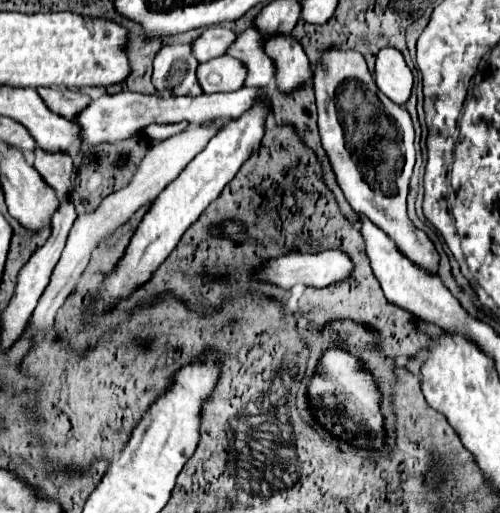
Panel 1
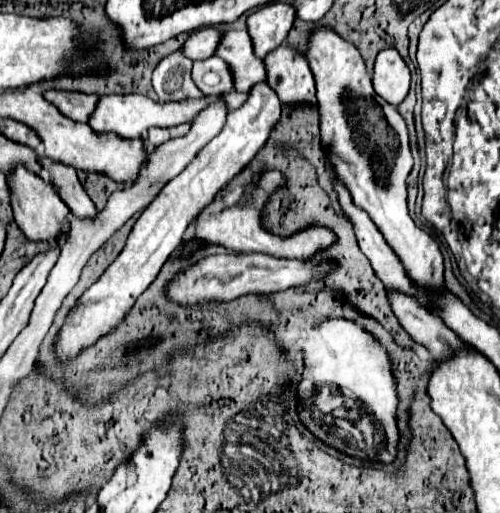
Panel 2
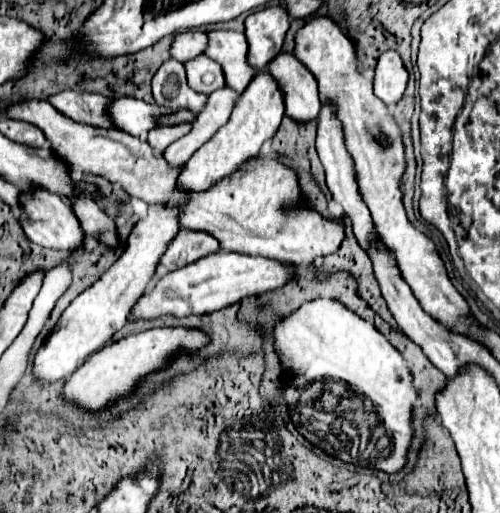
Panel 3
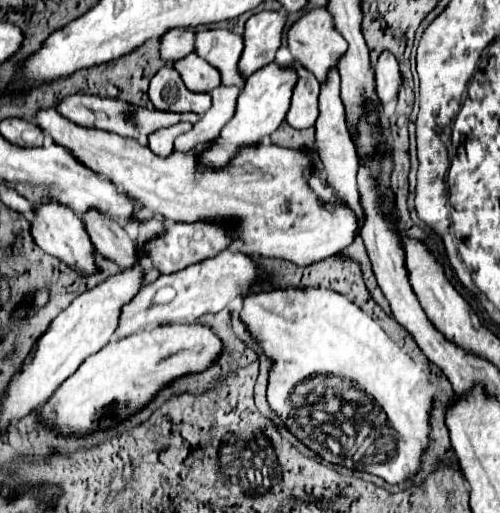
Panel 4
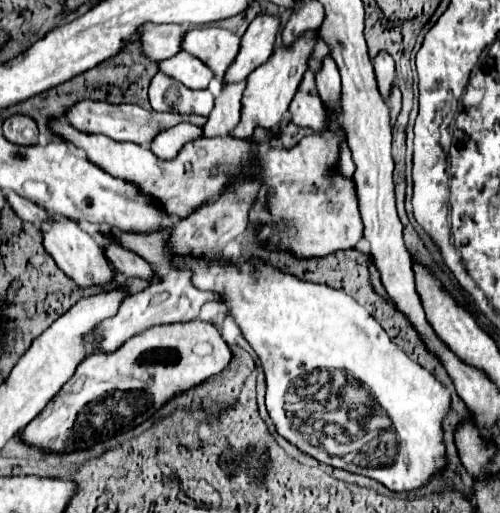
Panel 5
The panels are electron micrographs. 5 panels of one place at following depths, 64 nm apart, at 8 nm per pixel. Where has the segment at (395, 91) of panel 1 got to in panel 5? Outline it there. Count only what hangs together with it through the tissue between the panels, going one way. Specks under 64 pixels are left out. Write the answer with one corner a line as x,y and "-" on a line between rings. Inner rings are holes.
380,52
374,58
374,72
376,72
376,82
378,82
378,90
380,90
382,98
388,98
392,84
394,84
394,74
396,74
396,66
394,66
394,60
390,58
390,54

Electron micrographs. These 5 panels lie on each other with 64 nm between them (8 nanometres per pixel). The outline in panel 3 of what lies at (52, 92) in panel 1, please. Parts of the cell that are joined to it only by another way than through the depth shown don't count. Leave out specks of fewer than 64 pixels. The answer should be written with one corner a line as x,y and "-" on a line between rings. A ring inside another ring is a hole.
66,90
62,94
50,96
48,102
54,108
58,108
64,116
72,118
74,122
82,122
98,128
114,128
106,114
106,106
110,102
106,96

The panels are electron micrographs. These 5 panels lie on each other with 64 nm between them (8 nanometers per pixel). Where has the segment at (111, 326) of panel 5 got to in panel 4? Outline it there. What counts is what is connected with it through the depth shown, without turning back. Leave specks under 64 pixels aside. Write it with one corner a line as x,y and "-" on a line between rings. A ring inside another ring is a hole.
222,250
214,258
190,264
174,274
162,274
156,282
142,286
134,300
122,308
120,324
114,332
114,338
126,338
138,330
148,330
160,324
196,322
202,314
220,312
234,298
240,298
254,286
264,286
266,282
270,282
270,274
266,274
264,268
260,268
260,264
254,262
250,256

